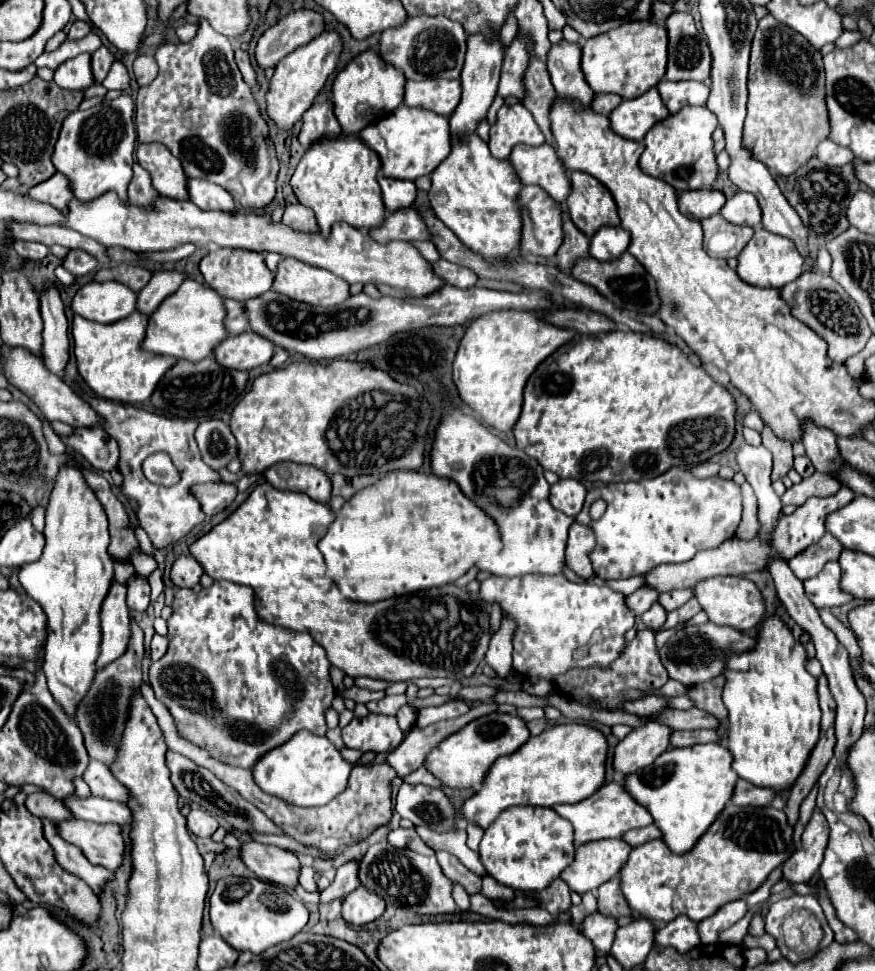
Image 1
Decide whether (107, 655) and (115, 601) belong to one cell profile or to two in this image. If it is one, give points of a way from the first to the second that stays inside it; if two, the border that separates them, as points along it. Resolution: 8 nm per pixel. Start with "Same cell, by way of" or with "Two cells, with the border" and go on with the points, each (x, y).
Same cell, by way of (113, 643)

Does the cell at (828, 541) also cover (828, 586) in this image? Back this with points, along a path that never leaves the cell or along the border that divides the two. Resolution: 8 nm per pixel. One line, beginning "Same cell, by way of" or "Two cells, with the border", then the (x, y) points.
Two cells, with the border (803, 581), (808, 580), (808, 578), (813, 578), (814, 576), (816, 576), (816, 574), (819, 574), (829, 561), (838, 561)

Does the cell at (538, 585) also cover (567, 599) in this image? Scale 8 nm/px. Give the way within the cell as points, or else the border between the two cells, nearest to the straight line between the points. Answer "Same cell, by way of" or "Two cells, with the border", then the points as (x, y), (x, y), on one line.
Same cell, by way of (561, 595)

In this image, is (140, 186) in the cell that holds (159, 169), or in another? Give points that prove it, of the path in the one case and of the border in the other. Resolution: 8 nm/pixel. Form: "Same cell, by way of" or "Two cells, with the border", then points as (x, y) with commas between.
Two cells, with the border (136, 160), (140, 163), (140, 166), (142, 166), (142, 168), (145, 168), (149, 172), (149, 175), (151, 176), (152, 186), (161, 194), (161, 196)

